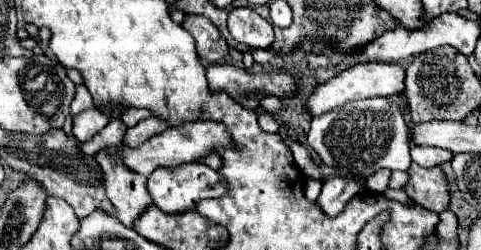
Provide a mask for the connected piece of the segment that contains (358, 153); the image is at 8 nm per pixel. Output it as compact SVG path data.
M373 98L349 102L339 110L331 110L331 114L323 114L323 118L311 120L307 144L319 154L325 166L341 168L343 176L363 182L379 168L409 170L411 140L407 138L407 130L409 126L405 124L405 116L399 114L387 98Z

